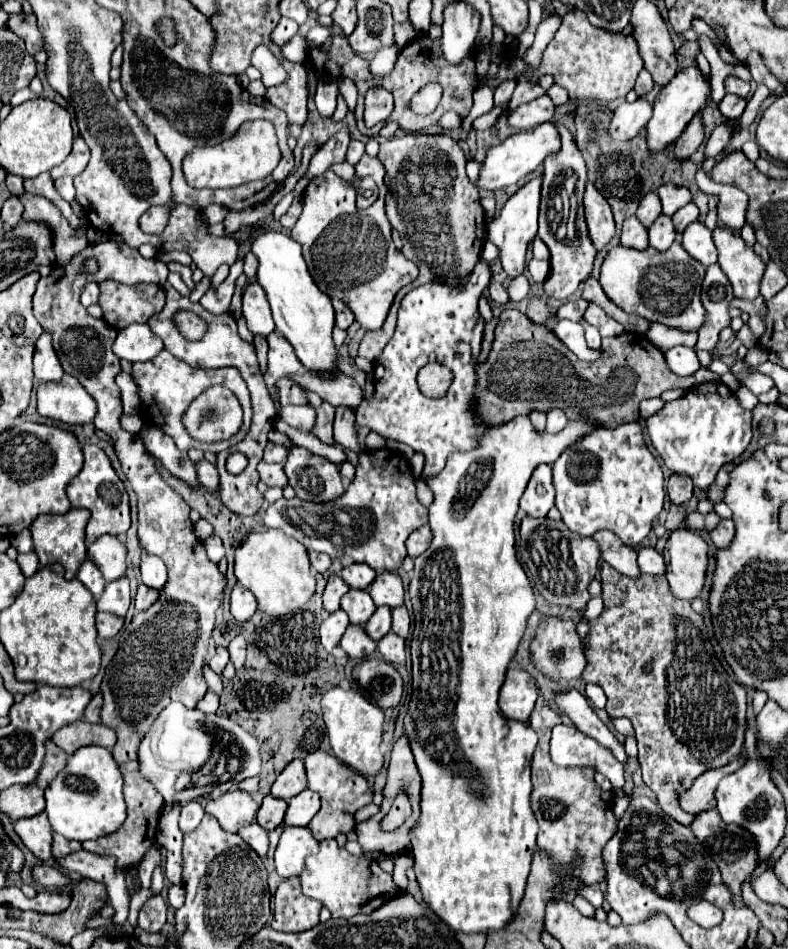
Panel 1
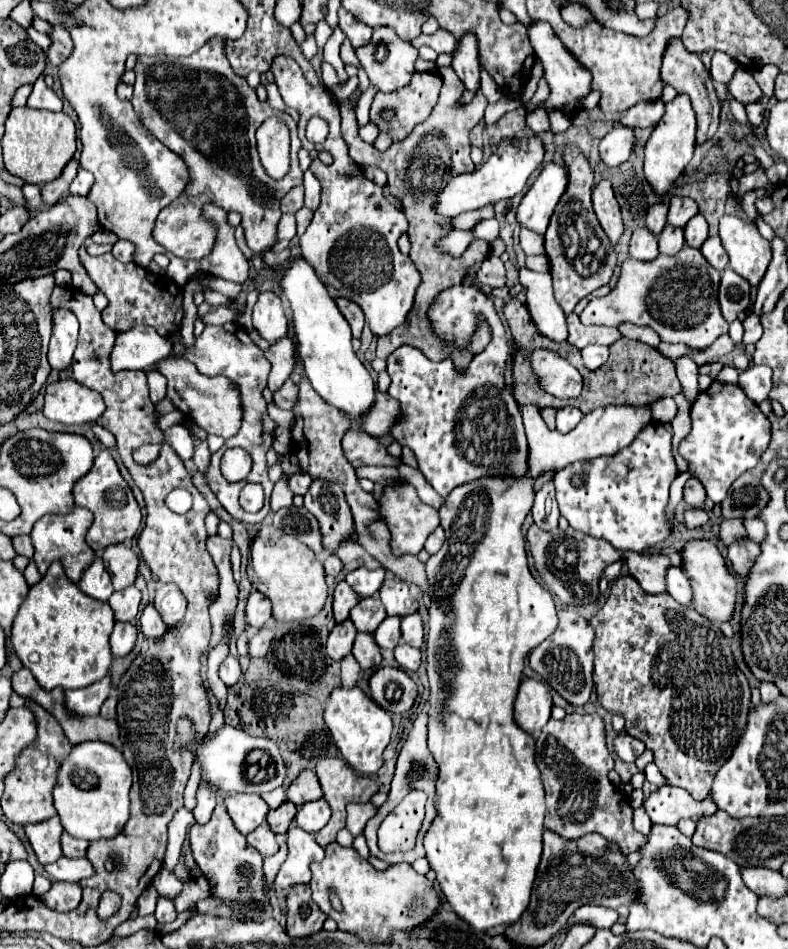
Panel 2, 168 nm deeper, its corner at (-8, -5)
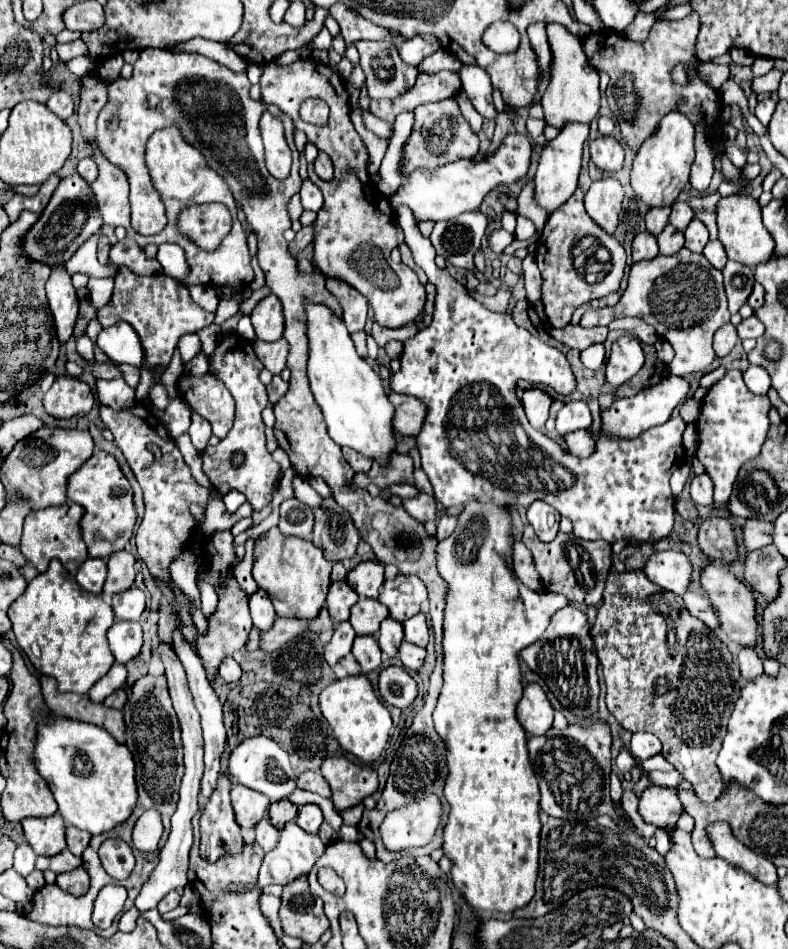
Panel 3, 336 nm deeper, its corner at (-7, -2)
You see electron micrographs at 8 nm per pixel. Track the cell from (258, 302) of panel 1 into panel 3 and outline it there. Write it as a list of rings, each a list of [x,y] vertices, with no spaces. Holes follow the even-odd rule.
[[[267,295],[251,313],[255,333],[263,341],[277,341],[283,335],[283,309],[275,295]]]

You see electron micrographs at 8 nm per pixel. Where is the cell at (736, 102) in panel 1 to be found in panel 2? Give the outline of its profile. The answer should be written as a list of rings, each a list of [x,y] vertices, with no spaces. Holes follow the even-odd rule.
[[[752,102],[746,106],[746,112],[748,112],[748,120],[754,124],[754,126],[760,126],[762,120],[764,120],[764,106],[760,102]]]

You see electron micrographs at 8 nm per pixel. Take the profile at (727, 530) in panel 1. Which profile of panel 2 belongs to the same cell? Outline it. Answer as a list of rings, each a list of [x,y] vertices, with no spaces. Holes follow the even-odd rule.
[[[744,538],[728,546],[728,558],[732,562],[732,568],[740,576],[748,576],[748,570],[752,568],[752,562],[756,560],[756,556],[760,556],[760,546],[750,538]]]

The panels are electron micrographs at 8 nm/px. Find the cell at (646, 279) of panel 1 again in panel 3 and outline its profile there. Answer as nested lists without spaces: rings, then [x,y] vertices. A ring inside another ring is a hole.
[[[683,247],[679,253],[675,253],[671,257],[657,255],[651,261],[637,261],[637,263],[633,263],[631,265],[631,277],[627,281],[627,289],[623,291],[623,295],[617,301],[617,305],[587,311],[581,317],[581,327],[607,325],[609,321],[613,321],[617,317],[639,317],[639,319],[645,319],[645,323],[649,323],[651,327],[655,327],[659,337],[667,339],[673,345],[673,349],[675,349],[675,357],[669,363],[671,373],[685,377],[685,375],[703,371],[705,367],[711,365],[711,361],[715,357],[713,347],[711,347],[713,345],[713,333],[719,327],[723,327],[725,323],[729,323],[731,313],[727,311],[727,299],[725,299],[725,291],[723,291],[723,275],[721,275],[721,271],[711,267],[711,263],[705,259],[705,255],[693,253],[693,251]]]

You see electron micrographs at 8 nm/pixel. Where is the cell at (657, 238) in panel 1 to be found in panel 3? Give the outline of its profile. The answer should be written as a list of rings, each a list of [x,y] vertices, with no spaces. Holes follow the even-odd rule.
[[[667,225],[659,235],[657,235],[657,241],[659,241],[659,253],[661,255],[675,255],[681,247],[683,247],[683,231]]]

